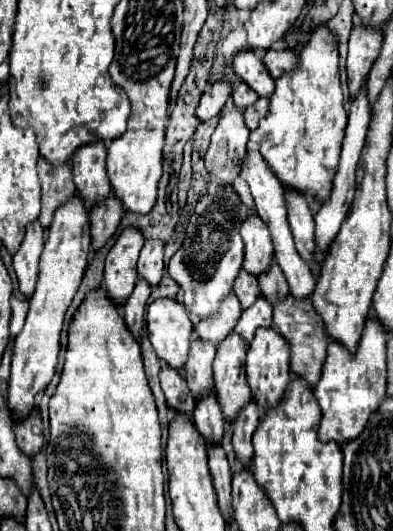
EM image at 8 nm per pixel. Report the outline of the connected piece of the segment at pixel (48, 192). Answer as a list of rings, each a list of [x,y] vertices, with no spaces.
[[[39,158],[37,164],[39,180],[41,180],[41,216],[39,222],[43,230],[49,228],[53,220],[53,212],[69,202],[75,196],[75,184],[71,178],[71,166],[63,164],[61,168],[53,168],[49,162]]]

